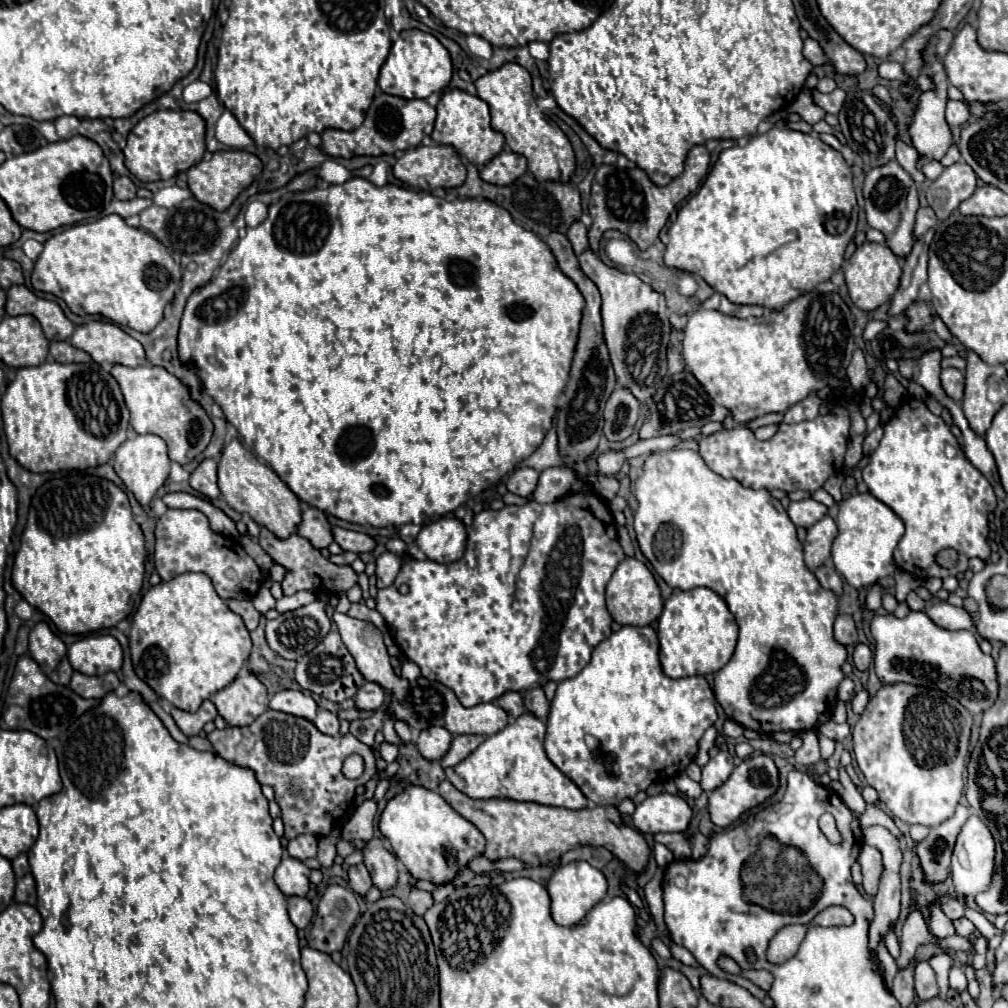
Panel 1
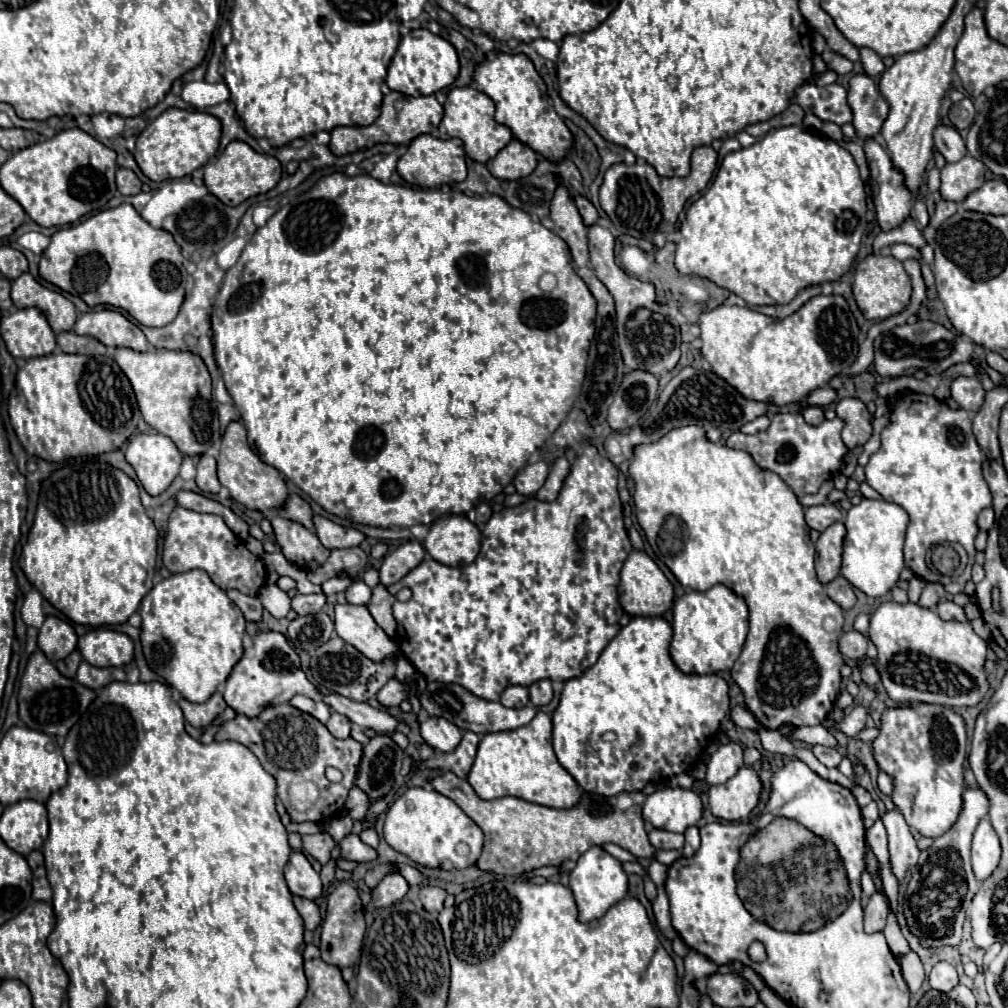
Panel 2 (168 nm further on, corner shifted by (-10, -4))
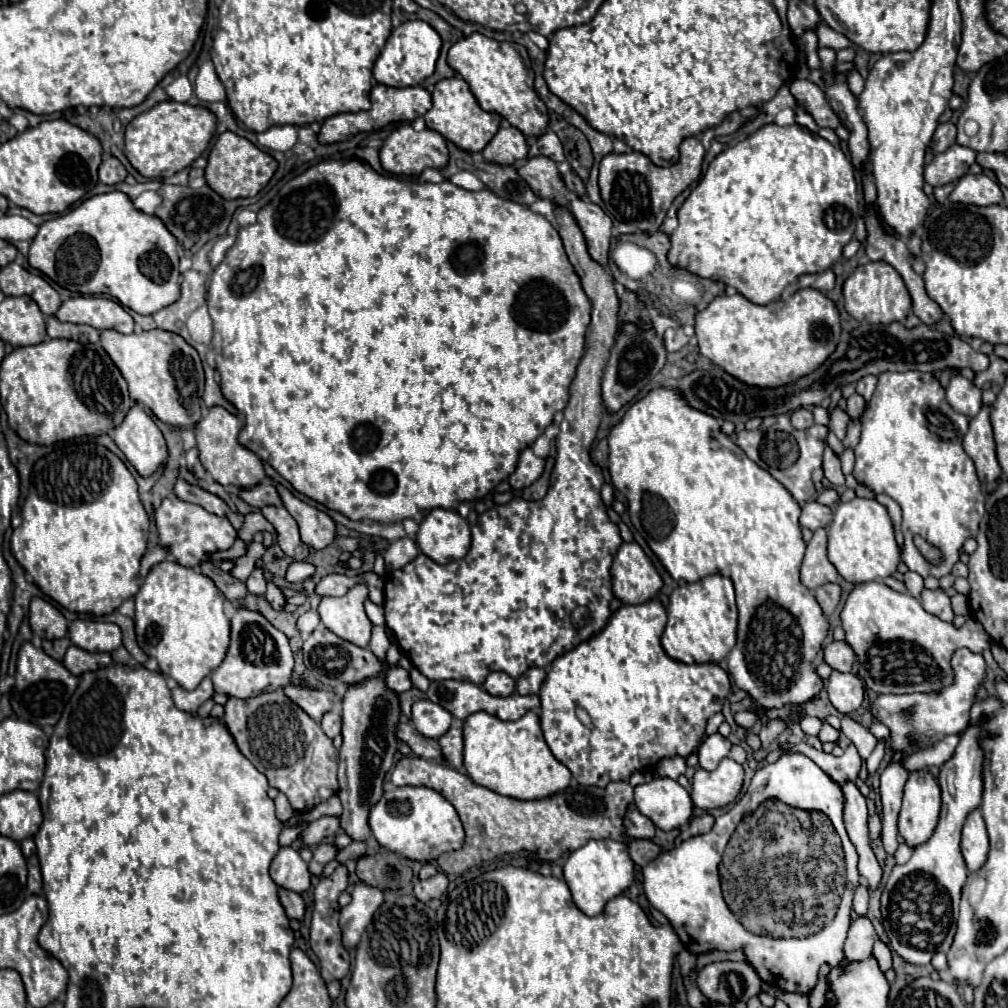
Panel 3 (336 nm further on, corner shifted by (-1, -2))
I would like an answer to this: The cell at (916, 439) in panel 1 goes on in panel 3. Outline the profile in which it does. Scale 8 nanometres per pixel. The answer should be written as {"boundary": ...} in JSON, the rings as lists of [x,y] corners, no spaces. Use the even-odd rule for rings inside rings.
{"boundary":[[[922,372],[880,374],[874,396],[866,404],[866,410],[862,414],[862,438],[860,444],[854,448],[856,464],[852,474],[860,484],[868,486],[874,492],[888,494],[900,504],[902,534],[904,534],[904,546],[900,558],[912,572],[920,574],[922,578],[928,576],[942,578],[952,572],[954,564],[958,562],[958,554],[964,540],[976,536],[978,522],[984,514],[986,494],[982,490],[982,482],[976,474],[976,466],[972,458],[962,448],[966,430],[968,430],[968,418],[952,410],[952,406],[946,402],[940,382],[932,374],[922,374]],[[914,536],[922,536],[930,544],[940,546],[940,550],[944,552],[944,562],[940,566],[930,566],[916,550]]]}

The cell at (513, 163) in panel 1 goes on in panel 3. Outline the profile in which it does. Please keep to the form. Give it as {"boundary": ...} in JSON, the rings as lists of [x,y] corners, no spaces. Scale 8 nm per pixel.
{"boundary":[[[502,126],[490,144],[482,150],[484,160],[500,166],[512,166],[528,156],[528,142],[514,126]]]}

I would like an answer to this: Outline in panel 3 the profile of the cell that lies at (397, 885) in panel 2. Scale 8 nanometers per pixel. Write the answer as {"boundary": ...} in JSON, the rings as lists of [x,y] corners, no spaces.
{"boundary":[[[356,884],[352,892],[352,902],[340,910],[340,926],[344,934],[346,948],[354,948],[360,942],[360,936],[368,922],[372,920],[378,906],[382,906],[382,890],[366,884]]]}

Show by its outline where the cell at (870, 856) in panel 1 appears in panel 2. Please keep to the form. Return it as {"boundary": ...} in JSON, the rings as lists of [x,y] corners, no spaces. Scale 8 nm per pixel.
{"boundary":[[[875,892],[867,906],[865,906],[865,932],[873,934],[873,932],[881,932],[887,920],[887,904],[885,904],[885,896],[881,892]]]}

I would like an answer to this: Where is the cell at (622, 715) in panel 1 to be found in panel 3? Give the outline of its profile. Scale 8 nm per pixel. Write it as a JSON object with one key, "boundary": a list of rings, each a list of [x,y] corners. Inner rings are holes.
{"boundary":[[[658,600],[638,606],[622,606],[612,614],[610,622],[598,636],[590,638],[590,642],[582,642],[552,662],[538,694],[542,700],[540,724],[550,752],[572,772],[578,784],[606,788],[610,782],[628,782],[634,772],[656,768],[664,758],[692,754],[704,734],[706,720],[722,710],[730,690],[728,674],[718,664],[688,666],[668,658],[660,644],[664,622],[666,610]],[[578,708],[588,712],[592,720],[590,726],[584,726],[578,720]]]}

